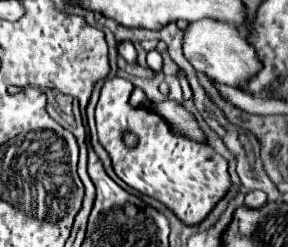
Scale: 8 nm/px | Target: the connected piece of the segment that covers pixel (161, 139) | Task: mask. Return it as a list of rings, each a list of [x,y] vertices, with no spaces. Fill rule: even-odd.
[[[123,77],[109,79],[101,89],[101,97],[95,109],[99,141],[103,149],[109,153],[115,173],[133,189],[159,199],[183,223],[203,221],[207,213],[215,207],[215,203],[231,187],[227,161],[221,155],[217,155],[207,143],[199,143],[189,137],[175,137],[169,125],[155,111],[145,107],[131,107],[131,91],[131,81]],[[125,129],[133,131],[139,137],[139,145],[135,149],[125,147]]]

